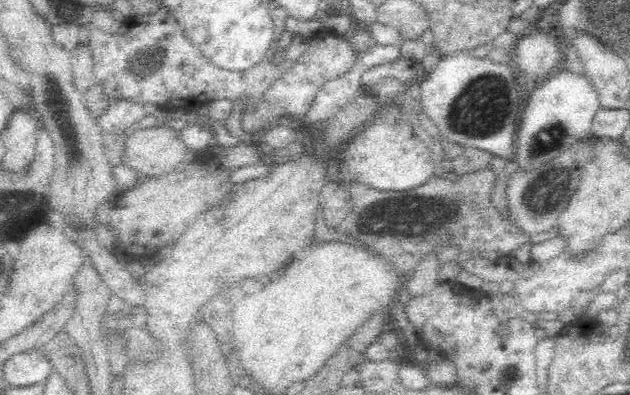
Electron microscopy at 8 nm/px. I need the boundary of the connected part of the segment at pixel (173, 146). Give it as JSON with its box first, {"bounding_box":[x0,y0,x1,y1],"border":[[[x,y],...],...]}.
{"bounding_box":[121,122,190,178],"border":[[[146,122],[127,131],[121,166],[123,165],[129,170],[133,170],[135,177],[138,178],[145,178],[145,176],[157,178],[157,176],[165,176],[165,174],[176,170],[175,166],[188,154],[190,153],[183,146],[183,142],[177,140],[177,132],[167,130],[167,125],[161,126]]]}

